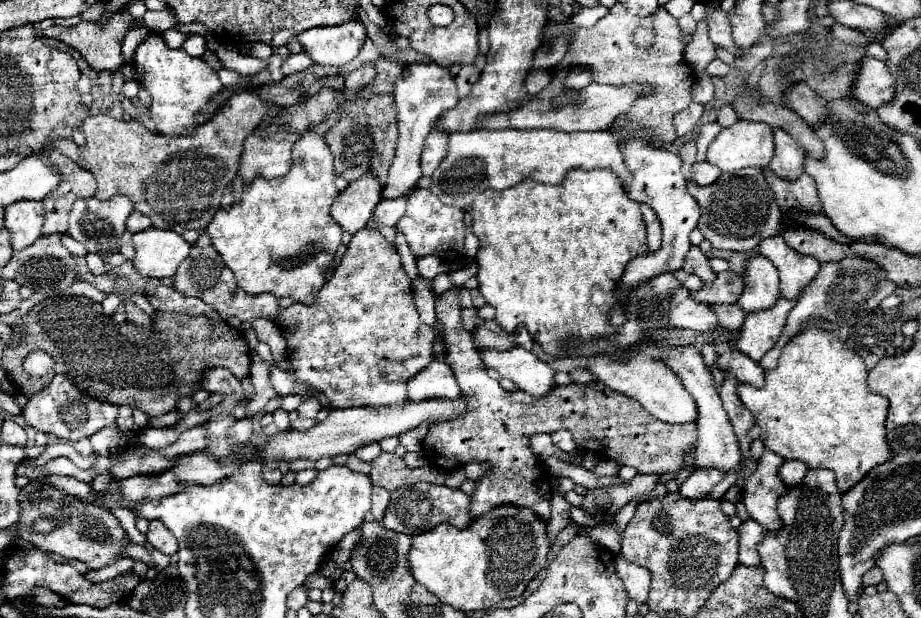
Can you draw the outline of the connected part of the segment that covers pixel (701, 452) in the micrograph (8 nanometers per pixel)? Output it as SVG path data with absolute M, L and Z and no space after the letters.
M680 346L680 348L670 348L670 356L666 360L666 366L680 378L680 382L684 384L684 388L694 396L696 404L698 404L698 442L696 442L696 462L694 468L718 468L724 474L736 470L740 466L742 454L736 442L736 436L730 428L730 420L728 414L722 408L718 390L714 388L714 380L712 380L712 372L706 366L702 354L694 348L694 346Z

